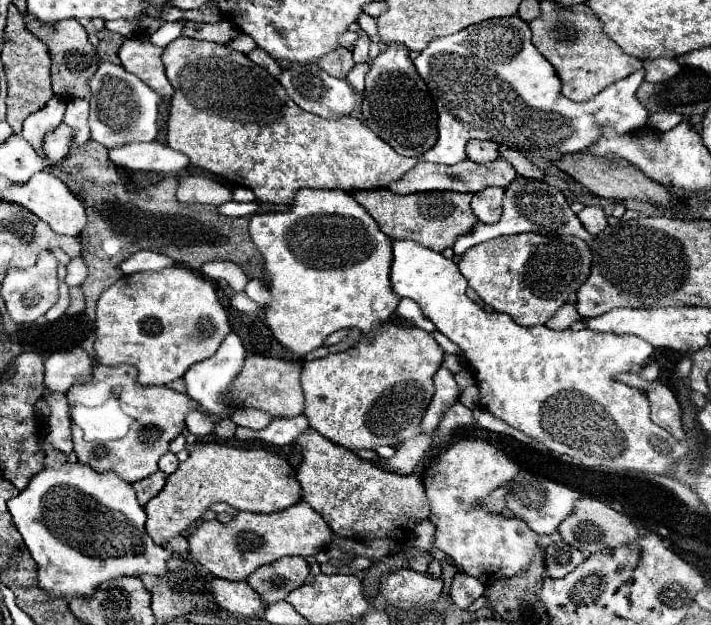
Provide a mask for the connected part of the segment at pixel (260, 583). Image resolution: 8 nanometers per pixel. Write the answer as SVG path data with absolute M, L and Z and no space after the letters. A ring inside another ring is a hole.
M283 557L271 565L263 565L247 577L247 585L255 589L265 605L285 599L293 589L301 587L309 575L303 557Z

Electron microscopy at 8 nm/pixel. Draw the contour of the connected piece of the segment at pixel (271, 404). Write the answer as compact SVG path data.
M249 355L241 375L233 383L231 399L235 401L237 407L255 407L261 411L267 411L277 417L293 417L293 415L303 415L303 389L299 383L303 365L287 359L277 359L277 357L263 357L263 355Z

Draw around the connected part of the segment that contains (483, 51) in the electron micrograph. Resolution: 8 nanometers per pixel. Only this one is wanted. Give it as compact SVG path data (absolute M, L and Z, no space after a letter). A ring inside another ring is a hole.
M517 15L483 21L479 25L461 29L459 33L435 39L415 57L413 63L419 77L429 87L439 113L439 139L435 147L423 155L423 161L431 163L455 165L463 161L465 145L471 139L495 141L499 145L507 145L509 149L525 151L527 155L539 151L539 157L561 157L565 153L583 151L587 149L587 145L599 141L599 133L603 133L603 129L615 129L615 133L631 133L639 127L645 127L649 117L649 113L637 99L637 89L645 77L643 69L609 85L585 103L577 103L565 97L561 93L561 79L557 77L553 65L535 49L535 45L531 43L529 25Z

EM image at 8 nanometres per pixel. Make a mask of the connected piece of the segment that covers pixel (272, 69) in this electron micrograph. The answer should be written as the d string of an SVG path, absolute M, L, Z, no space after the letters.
M255 49L255 51L247 53L247 57L249 57L251 61L255 61L257 65L261 65L263 69L267 69L271 75L277 75L277 71L281 73L281 67L277 65L277 61L275 61L269 53L263 53L261 49Z

